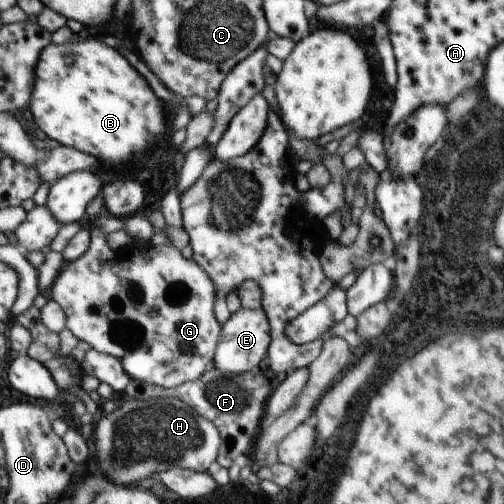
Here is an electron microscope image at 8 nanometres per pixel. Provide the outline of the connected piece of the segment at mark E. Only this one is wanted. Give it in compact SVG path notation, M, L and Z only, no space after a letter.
M241 308L223 324L223 334L216 353L215 367L225 373L242 374L242 372L251 371L266 356L266 352L269 352L271 342L271 323L265 310Z

